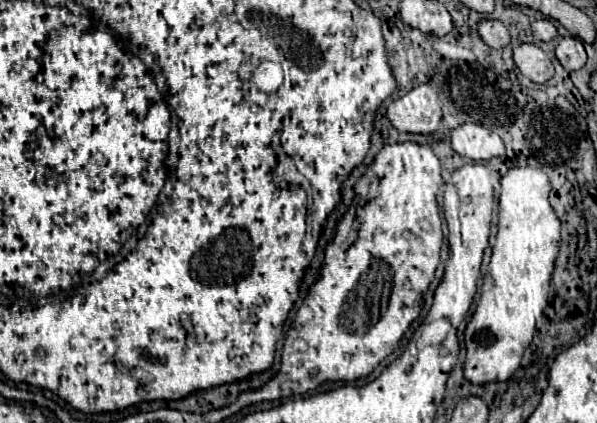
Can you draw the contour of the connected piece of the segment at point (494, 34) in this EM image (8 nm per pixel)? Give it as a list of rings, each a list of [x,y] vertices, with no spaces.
[[[481,19],[477,31],[479,31],[481,39],[483,39],[489,47],[493,47],[493,49],[501,49],[501,47],[509,45],[509,31],[507,31],[507,27],[505,27],[501,21]]]

